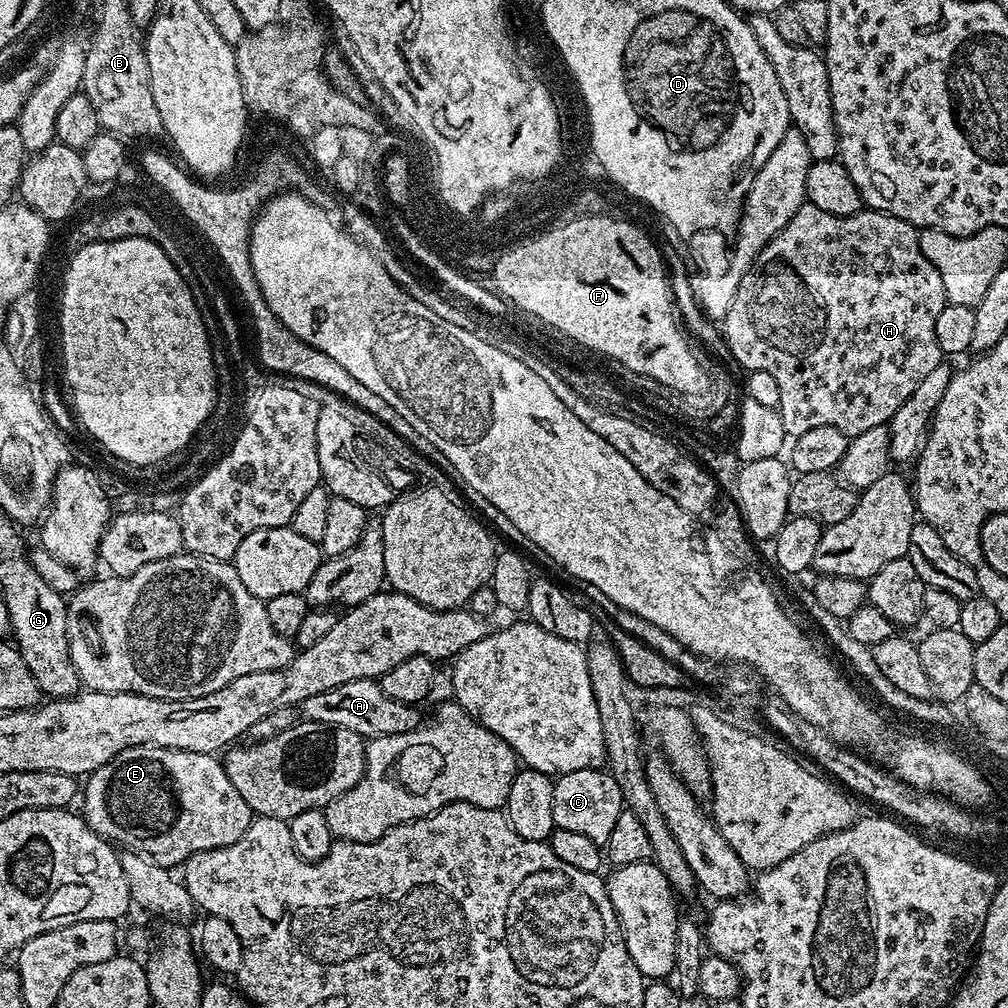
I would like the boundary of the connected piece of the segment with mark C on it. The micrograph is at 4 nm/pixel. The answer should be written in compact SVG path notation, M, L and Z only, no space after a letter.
M600 768L574 770L565 776L557 776L553 786L553 822L556 828L582 834L593 844L607 845L618 814L625 811L622 794L614 778Z

